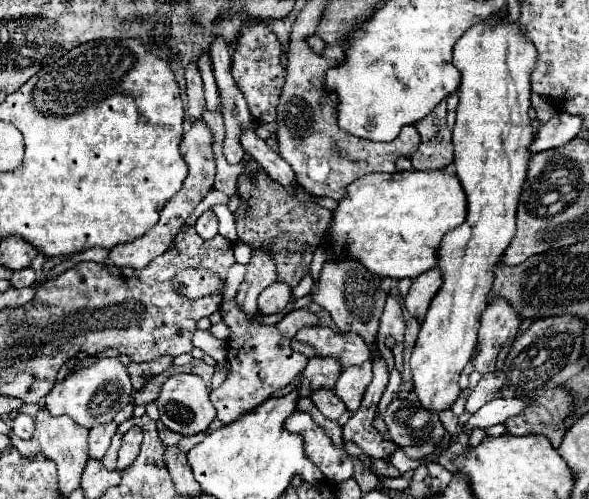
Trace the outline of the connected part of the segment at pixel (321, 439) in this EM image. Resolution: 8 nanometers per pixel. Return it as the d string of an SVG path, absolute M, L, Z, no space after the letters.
M294 412L292 416L286 418L284 428L304 438L306 456L322 470L326 478L336 482L352 478L352 458L344 450L338 450L332 446L330 438L312 420L310 414Z

